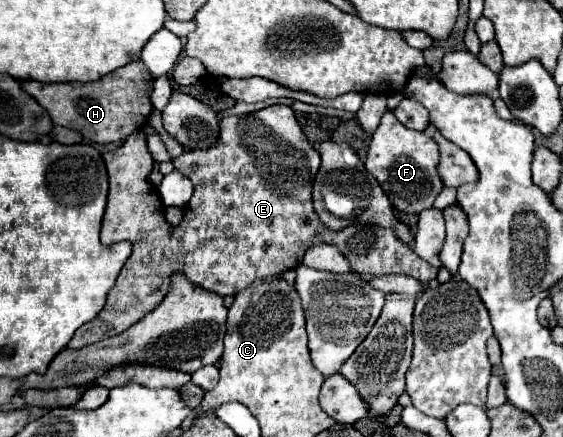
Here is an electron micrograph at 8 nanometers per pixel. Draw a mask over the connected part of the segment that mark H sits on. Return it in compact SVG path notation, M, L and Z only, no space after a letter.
M135 60L123 68L117 68L115 72L103 76L95 82L65 82L65 84L41 84L35 80L21 82L21 88L33 96L41 106L49 112L53 124L77 130L83 134L83 138L91 142L119 142L125 140L129 134L141 130L149 114L153 110L151 106L151 90L153 90L153 78L147 74L141 60Z

